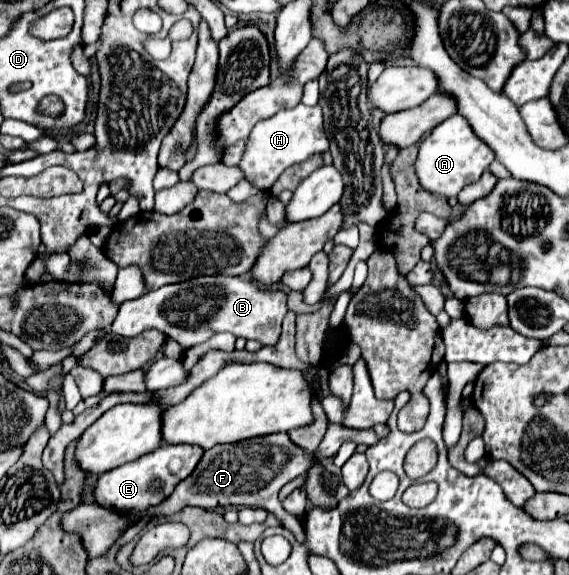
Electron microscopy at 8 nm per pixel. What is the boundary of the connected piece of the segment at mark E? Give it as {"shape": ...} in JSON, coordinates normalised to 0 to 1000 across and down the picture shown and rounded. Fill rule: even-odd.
{"shape":[[[285,774],[281,781],[274,781],[274,788],[246,795],[246,802],[232,802],[225,809],[179,823],[165,850],[169,871],[172,878],[197,882],[211,892],[246,892],[292,868],[306,854],[306,847],[344,816],[355,791],[359,781],[351,774]]]}

